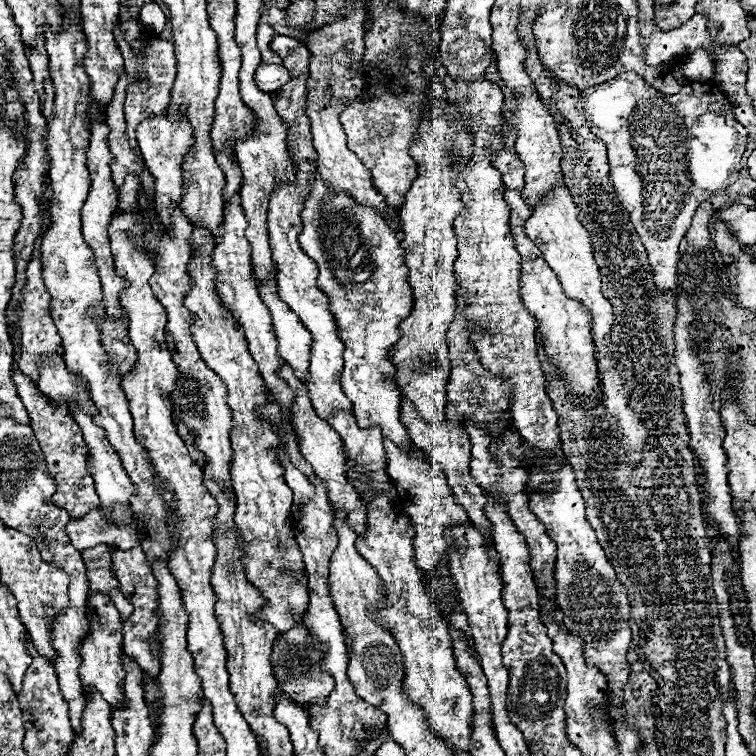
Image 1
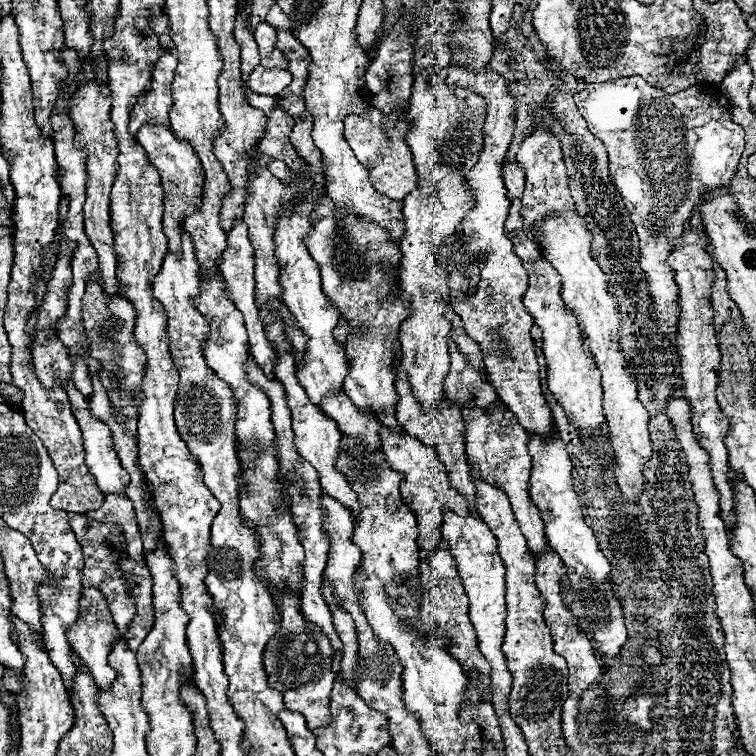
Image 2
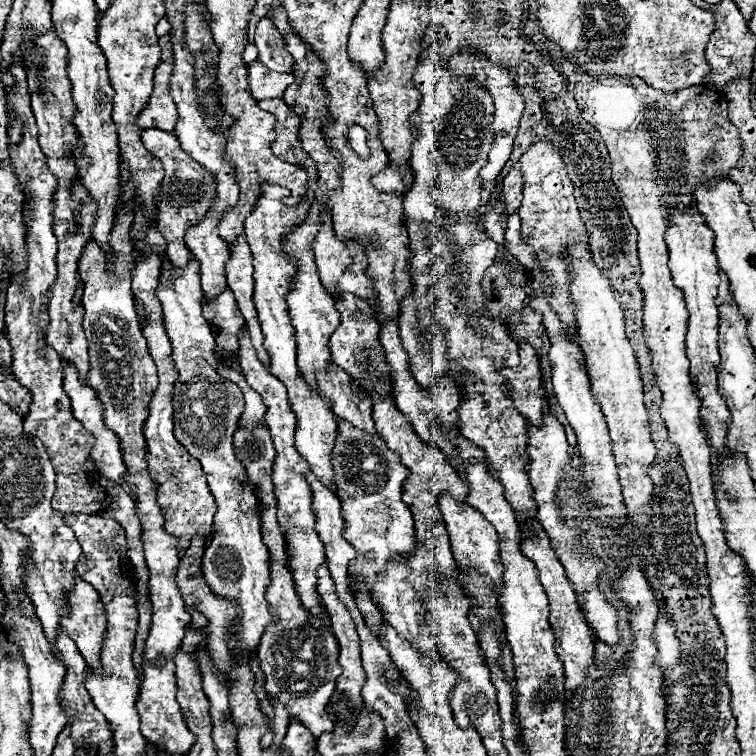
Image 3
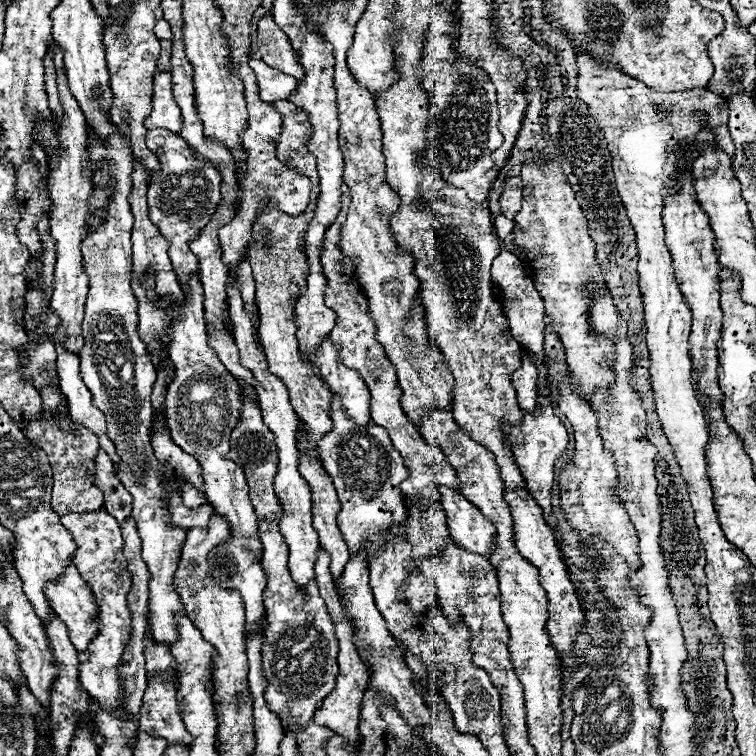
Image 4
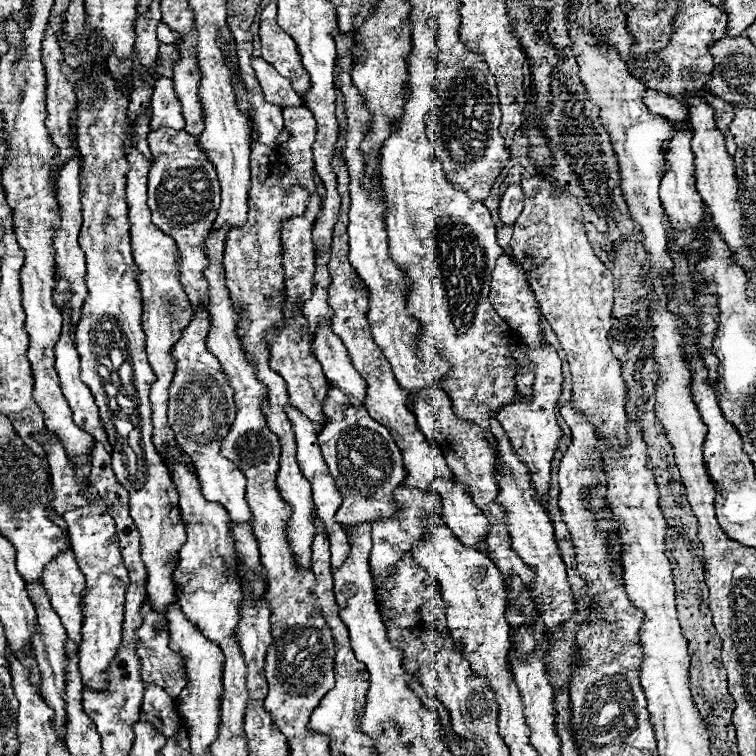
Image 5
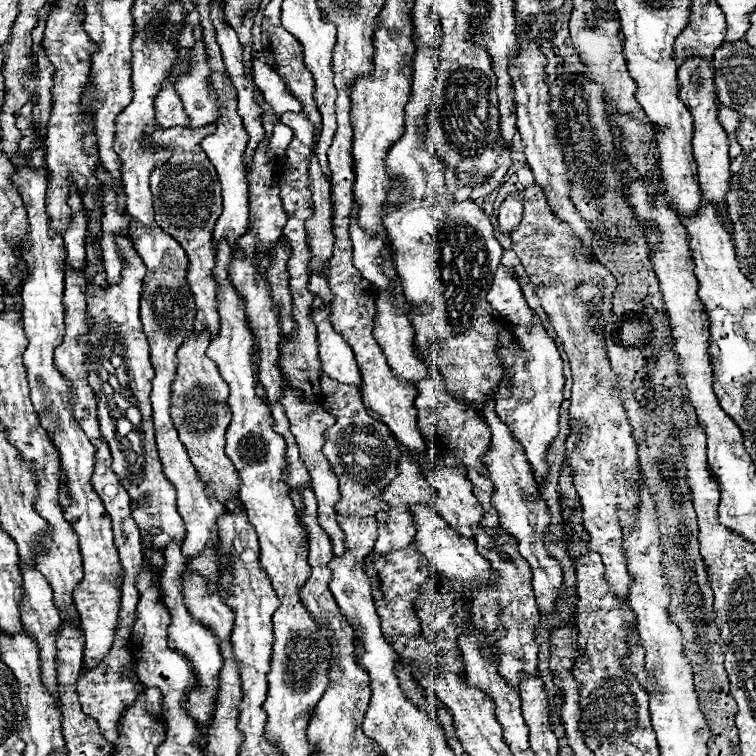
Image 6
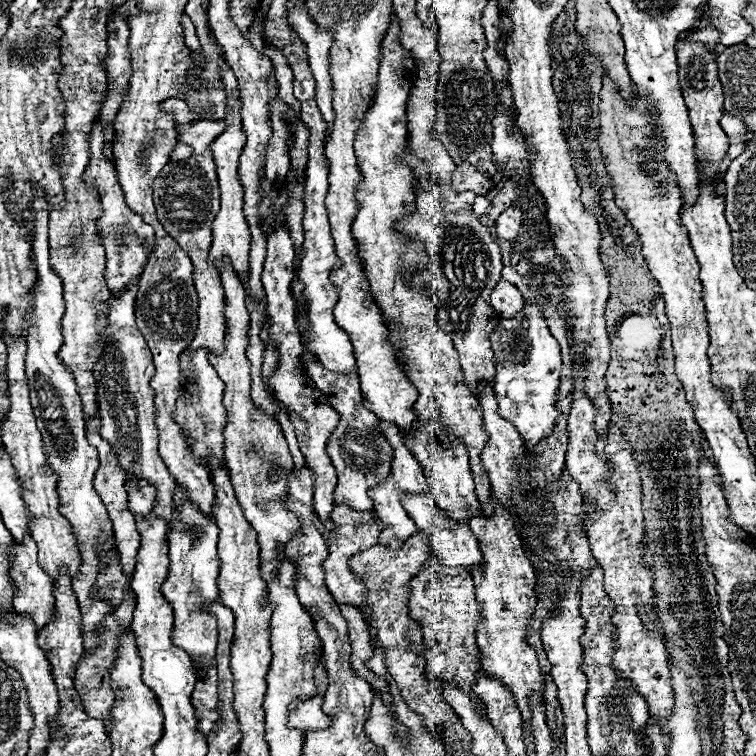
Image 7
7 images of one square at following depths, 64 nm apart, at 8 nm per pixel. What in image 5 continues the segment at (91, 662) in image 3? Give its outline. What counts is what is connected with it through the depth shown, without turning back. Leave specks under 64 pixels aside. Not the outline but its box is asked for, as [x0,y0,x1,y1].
[42,550,84,646]

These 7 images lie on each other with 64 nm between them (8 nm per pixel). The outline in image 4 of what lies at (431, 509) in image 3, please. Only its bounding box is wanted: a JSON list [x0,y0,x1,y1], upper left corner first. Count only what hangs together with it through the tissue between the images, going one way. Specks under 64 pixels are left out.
[322,186,460,502]

